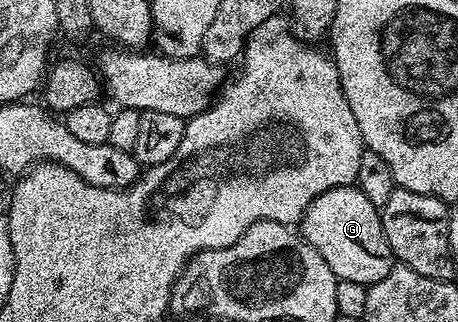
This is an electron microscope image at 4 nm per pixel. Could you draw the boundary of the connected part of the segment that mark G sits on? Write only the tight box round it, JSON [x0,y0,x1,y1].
[300,185,396,287]

